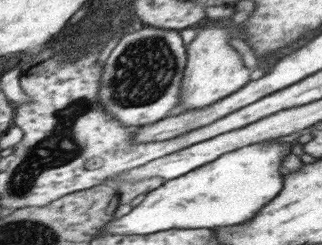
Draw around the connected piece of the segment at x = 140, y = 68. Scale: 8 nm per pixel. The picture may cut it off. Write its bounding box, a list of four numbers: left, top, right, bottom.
[97,25,187,128]

